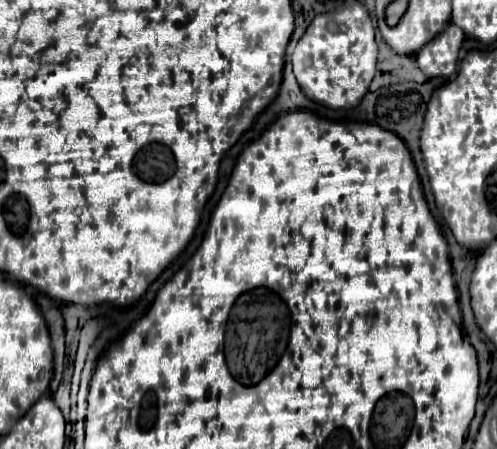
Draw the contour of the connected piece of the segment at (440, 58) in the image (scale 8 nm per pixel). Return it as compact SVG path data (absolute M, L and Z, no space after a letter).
M450 24L442 34L438 34L418 52L418 68L426 78L450 78L456 72L462 42L464 32L458 26Z

